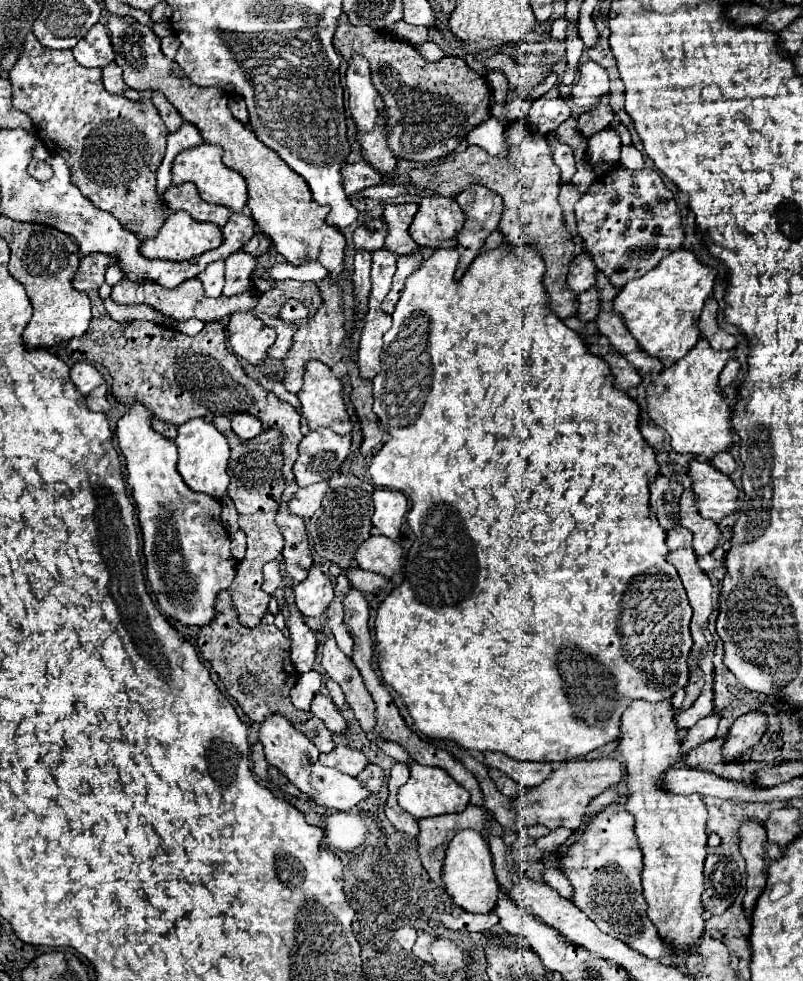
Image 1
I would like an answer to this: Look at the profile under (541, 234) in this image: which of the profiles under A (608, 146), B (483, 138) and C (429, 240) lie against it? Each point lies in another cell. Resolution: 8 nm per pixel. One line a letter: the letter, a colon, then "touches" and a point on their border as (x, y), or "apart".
A: apart
B: touches (491, 154)
C: touches (440, 196)

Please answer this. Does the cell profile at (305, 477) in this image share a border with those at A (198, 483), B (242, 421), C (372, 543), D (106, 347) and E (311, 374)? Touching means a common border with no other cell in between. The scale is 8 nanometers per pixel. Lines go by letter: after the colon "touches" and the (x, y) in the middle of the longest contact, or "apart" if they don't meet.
A: apart
B: apart
C: apart
D: touches (295, 461)
E: touches (331, 430)

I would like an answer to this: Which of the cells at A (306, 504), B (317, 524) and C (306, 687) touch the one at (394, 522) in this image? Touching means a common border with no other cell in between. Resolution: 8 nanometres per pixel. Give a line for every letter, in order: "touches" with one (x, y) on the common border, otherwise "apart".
A: apart
B: touches (373, 507)
C: apart

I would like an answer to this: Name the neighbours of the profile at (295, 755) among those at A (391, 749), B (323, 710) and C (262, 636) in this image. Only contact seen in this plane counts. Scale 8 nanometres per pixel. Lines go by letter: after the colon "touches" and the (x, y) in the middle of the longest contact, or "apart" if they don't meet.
A: apart
B: apart
C: touches (296, 728)

